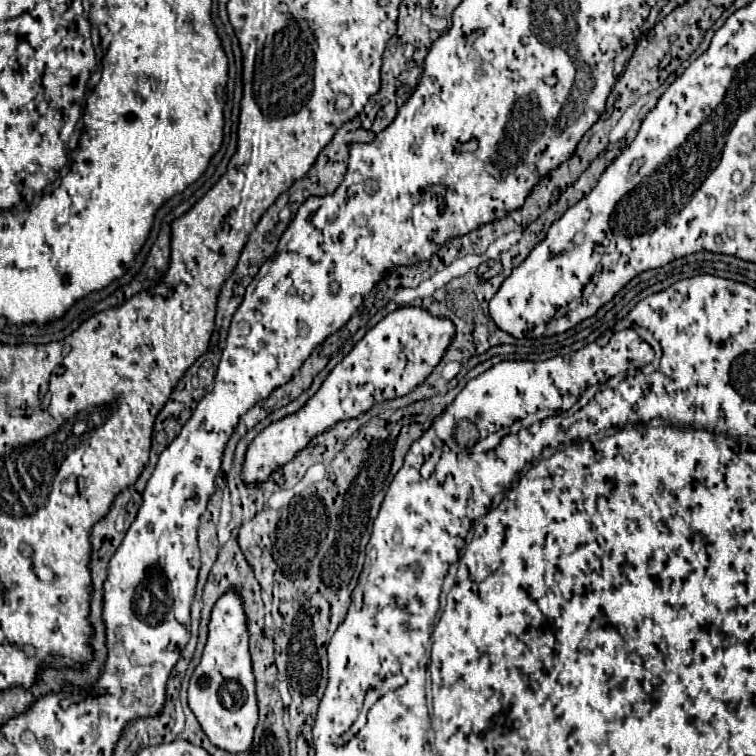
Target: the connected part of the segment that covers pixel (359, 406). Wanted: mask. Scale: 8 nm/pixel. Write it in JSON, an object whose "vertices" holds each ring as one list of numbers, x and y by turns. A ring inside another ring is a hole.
{"vertices":[[400,307,386,315,332,369,318,393,308,399,304,407,270,423,256,435,246,449,246,459,240,473,242,481,248,485,268,481,278,467,292,461,314,437,334,427,338,421,354,419,384,399,396,399,410,393,414,387,424,383,424,379,440,363,454,333,456,327,450,319,436,317,422,307]]}

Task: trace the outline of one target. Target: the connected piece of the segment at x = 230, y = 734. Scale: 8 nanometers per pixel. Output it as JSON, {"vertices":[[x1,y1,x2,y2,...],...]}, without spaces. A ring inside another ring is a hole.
{"vertices":[[226,591,212,607,208,641,200,665,194,669,188,685,188,707,216,747,230,753,240,753,252,745,254,727,258,723,256,685,248,651,244,601,236,591]]}

